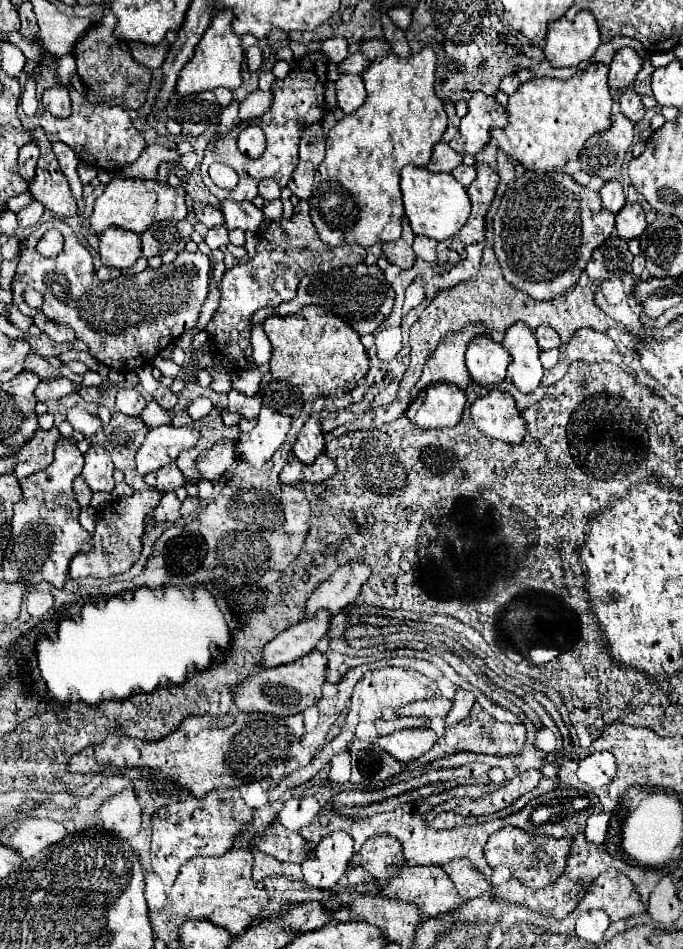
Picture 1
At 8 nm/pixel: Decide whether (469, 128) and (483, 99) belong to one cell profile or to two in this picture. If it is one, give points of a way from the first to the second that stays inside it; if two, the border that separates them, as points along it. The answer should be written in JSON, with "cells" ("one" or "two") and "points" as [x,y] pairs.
{"cells":"one","points":[[478,113]]}

